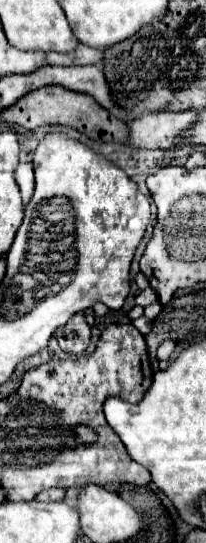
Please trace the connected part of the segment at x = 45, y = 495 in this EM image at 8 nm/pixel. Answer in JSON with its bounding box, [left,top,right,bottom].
[35,489,65,501]

